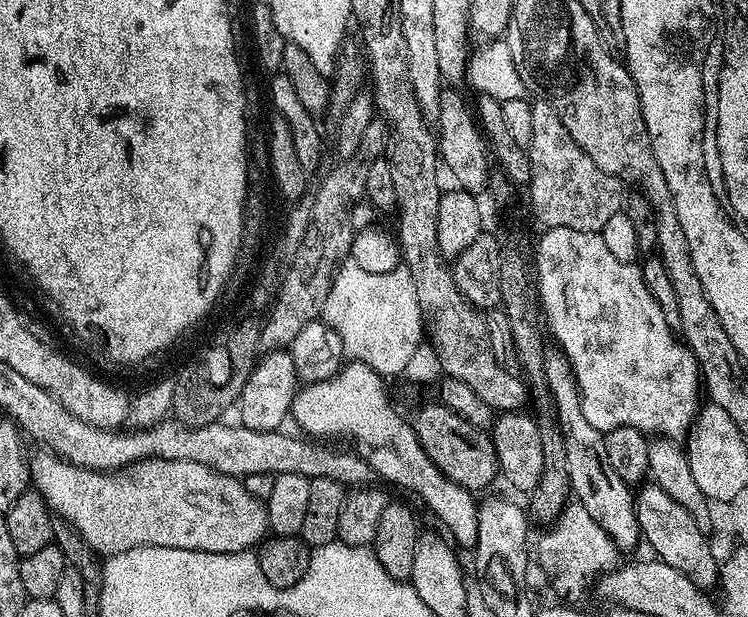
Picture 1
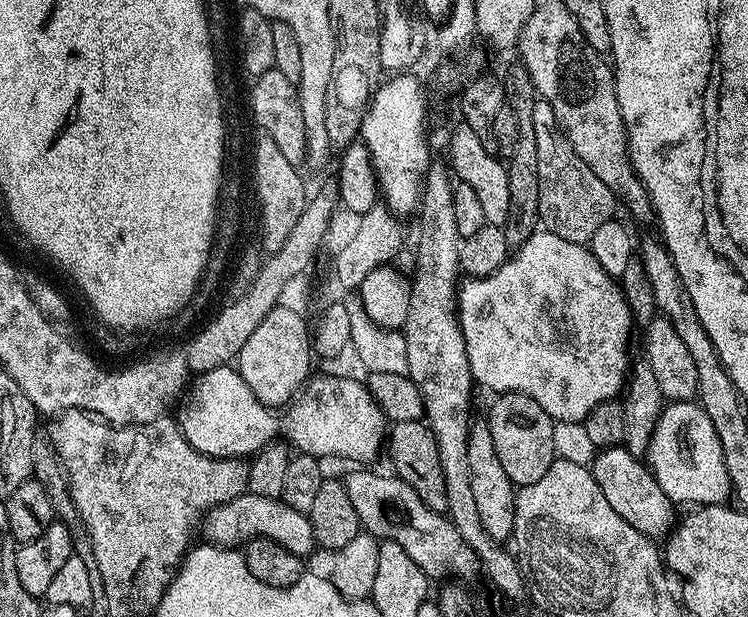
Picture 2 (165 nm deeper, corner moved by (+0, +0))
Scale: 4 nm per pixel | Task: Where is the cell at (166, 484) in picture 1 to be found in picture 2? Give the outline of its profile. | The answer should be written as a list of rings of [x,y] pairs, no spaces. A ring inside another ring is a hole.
[[[250,491],[230,502],[211,508],[202,521],[203,532],[203,539],[207,543],[221,548],[239,549],[248,541],[258,539],[259,536],[278,542],[278,546],[286,546],[290,554],[301,558],[308,558],[312,548],[317,547],[312,523],[308,520],[306,512],[294,510],[294,506],[290,506],[283,498],[262,498]]]

